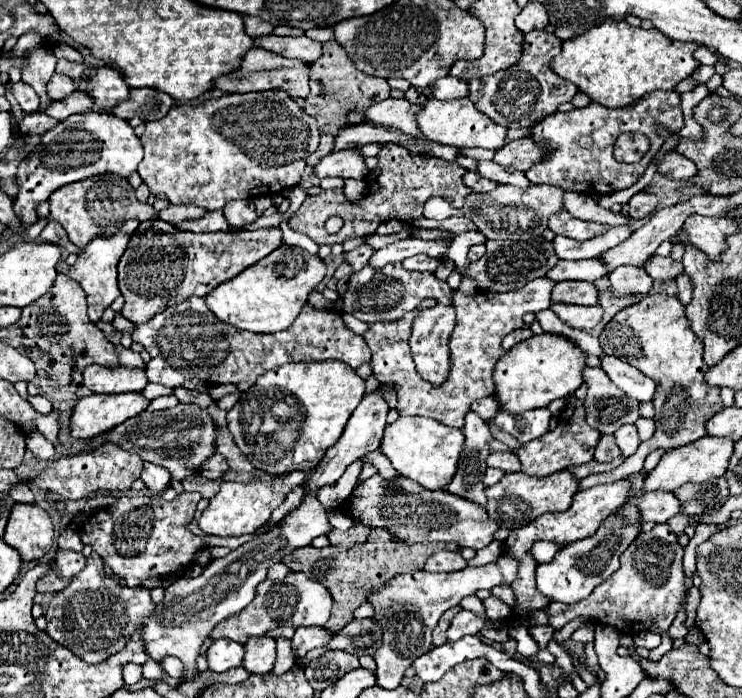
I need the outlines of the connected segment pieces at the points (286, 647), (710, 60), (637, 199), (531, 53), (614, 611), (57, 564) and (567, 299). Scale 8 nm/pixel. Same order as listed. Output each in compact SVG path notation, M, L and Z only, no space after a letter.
M277 637L277 659L275 659L275 667L271 673L275 675L281 675L285 671L289 671L295 661L293 661L293 655L291 655L291 641L285 639L285 637Z
M699 47L697 51L695 51L695 55L693 55L701 65L715 65L717 63L717 57L715 57L715 53L713 51L709 51L707 47Z
M645 191L633 195L629 201L629 215L633 219L645 219L651 213L655 213L655 209L657 209L657 197Z
M531 31L523 37L523 55L517 65L507 71L499 71L485 79L469 81L469 99L473 105L487 115L493 123L501 127L533 127L543 121L547 115L555 113L557 107L565 101L571 101L577 93L577 87L571 81L557 77L549 61L561 53L561 41L547 31Z
M655 525L651 531L641 533L625 549L621 555L621 567L611 579L595 587L593 593L579 603L551 603L547 607L547 615L553 629L561 629L577 617L587 617L601 625L613 627L619 633L663 633L671 627L685 595L687 589L683 583L683 547L677 543L677 537L669 525Z
M57 549L53 555L53 569L37 581L37 593L57 593L65 589L71 579L85 567L85 555Z
M561 281L555 283L551 291L553 303L573 303L573 305L597 305L597 289L587 281Z

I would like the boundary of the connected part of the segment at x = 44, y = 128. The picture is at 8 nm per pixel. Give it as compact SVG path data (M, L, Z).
M43 111L37 113L29 113L19 121L19 129L25 135L43 135L47 133L51 127L57 125L57 119L51 119L49 115L45 115Z

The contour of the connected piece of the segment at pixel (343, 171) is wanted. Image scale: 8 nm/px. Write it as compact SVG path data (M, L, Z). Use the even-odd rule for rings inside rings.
M355 149L333 151L313 167L313 175L319 179L325 179L325 177L365 179L365 175L367 175L365 159Z

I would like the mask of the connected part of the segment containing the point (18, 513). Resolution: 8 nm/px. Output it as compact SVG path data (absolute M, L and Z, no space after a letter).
M17 503L9 515L3 541L17 549L23 561L39 561L55 543L51 517L39 505Z

